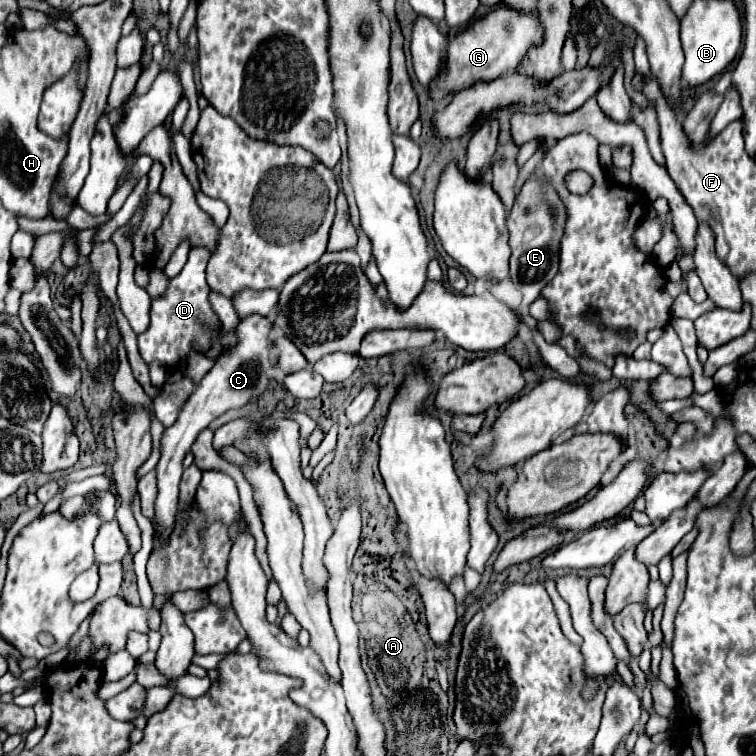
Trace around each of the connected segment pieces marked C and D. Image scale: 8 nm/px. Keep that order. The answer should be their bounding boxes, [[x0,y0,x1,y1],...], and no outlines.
[[154,315,276,547],[138,247,220,367]]

